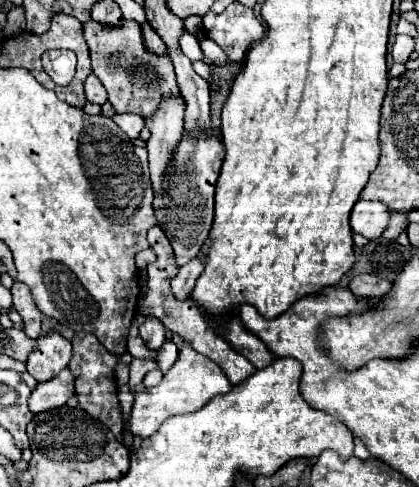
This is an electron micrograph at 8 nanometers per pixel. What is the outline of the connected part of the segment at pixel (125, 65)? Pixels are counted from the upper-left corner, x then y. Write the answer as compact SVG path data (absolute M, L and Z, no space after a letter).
M96 20L84 24L84 38L90 48L92 72L100 78L108 92L108 102L116 114L138 114L144 120L152 118L160 102L178 96L174 64L168 54L154 54L146 48L142 28L136 20L124 20L122 26L108 26Z

